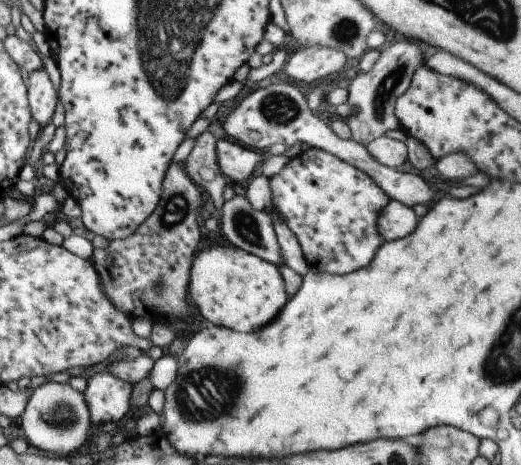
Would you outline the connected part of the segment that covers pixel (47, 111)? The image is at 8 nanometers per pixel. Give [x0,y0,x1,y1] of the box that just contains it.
[25,68,58,128]

